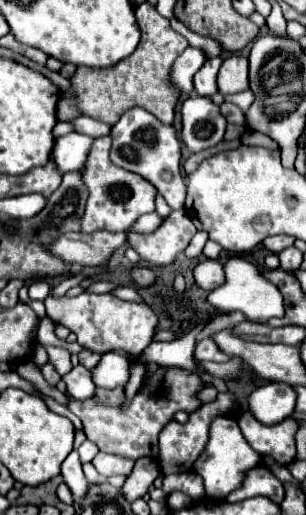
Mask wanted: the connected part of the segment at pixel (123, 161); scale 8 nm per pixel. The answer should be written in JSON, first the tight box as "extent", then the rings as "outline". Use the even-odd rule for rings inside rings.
{"extent":[111,107,185,209],"outline":[[[143,107],[129,109],[111,129],[113,147],[111,161],[123,169],[143,175],[151,181],[157,191],[165,197],[171,209],[183,209],[185,201],[185,179],[181,175],[181,141],[177,139],[177,131],[173,125],[163,125],[155,115],[147,113]]]}

